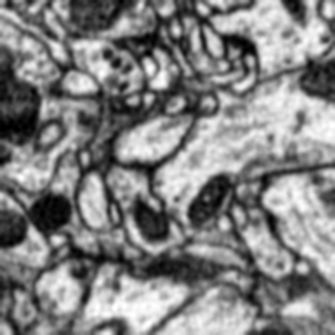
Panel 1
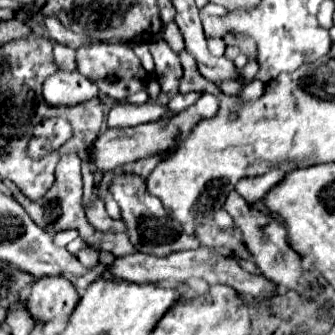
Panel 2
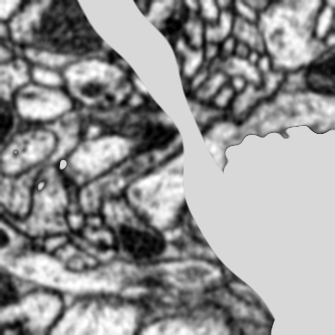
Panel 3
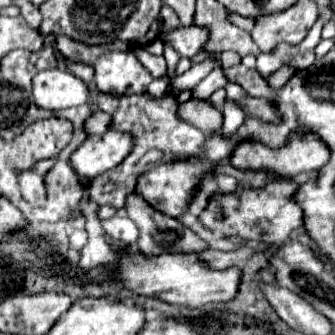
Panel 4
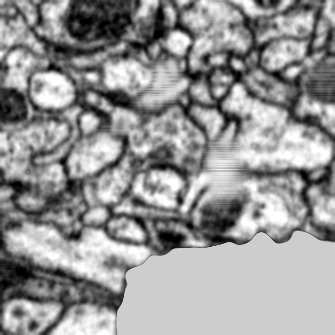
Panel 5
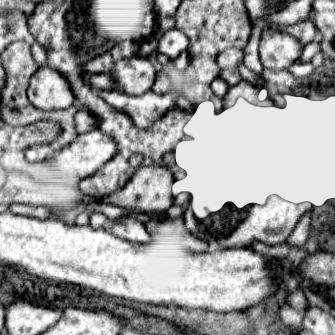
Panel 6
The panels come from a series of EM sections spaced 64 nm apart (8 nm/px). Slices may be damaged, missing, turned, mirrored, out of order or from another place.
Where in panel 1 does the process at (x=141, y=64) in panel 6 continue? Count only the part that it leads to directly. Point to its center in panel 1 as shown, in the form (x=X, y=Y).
(x=117, y=70)

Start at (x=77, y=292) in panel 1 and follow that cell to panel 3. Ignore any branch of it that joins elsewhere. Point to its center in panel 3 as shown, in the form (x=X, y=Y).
(x=37, y=311)

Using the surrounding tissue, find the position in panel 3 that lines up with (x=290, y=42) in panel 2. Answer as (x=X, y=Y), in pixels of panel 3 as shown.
(x=293, y=40)

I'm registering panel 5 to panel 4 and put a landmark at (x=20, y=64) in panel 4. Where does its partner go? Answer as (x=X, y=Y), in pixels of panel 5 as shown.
(x=20, y=64)

